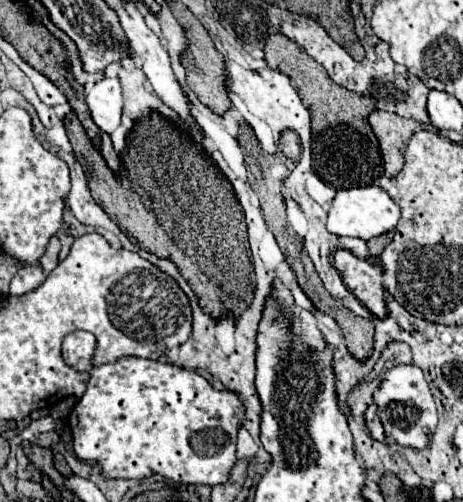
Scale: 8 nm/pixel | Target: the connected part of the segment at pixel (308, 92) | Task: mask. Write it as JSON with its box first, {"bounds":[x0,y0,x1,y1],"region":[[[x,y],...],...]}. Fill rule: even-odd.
{"bounds":[264,34,384,188],"region":[[[272,34],[264,46],[266,62],[270,68],[286,74],[300,94],[304,106],[312,116],[312,168],[326,184],[340,188],[368,186],[376,184],[384,174],[384,164],[380,156],[378,140],[368,124],[368,116],[376,110],[374,100],[370,96],[362,96],[358,92],[350,92],[330,80],[326,68],[322,68],[316,60],[312,60],[306,50],[294,40]]]}

